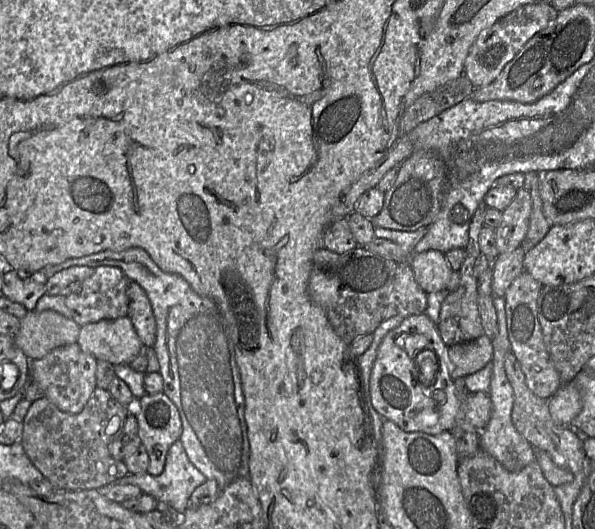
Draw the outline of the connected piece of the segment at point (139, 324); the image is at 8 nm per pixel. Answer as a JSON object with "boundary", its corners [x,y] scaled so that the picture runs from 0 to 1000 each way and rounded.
{"boundary":[[[217,533],[212,554],[217,563],[213,599],[220,605],[239,650],[257,658],[262,641],[262,607],[245,552],[230,535]]]}

